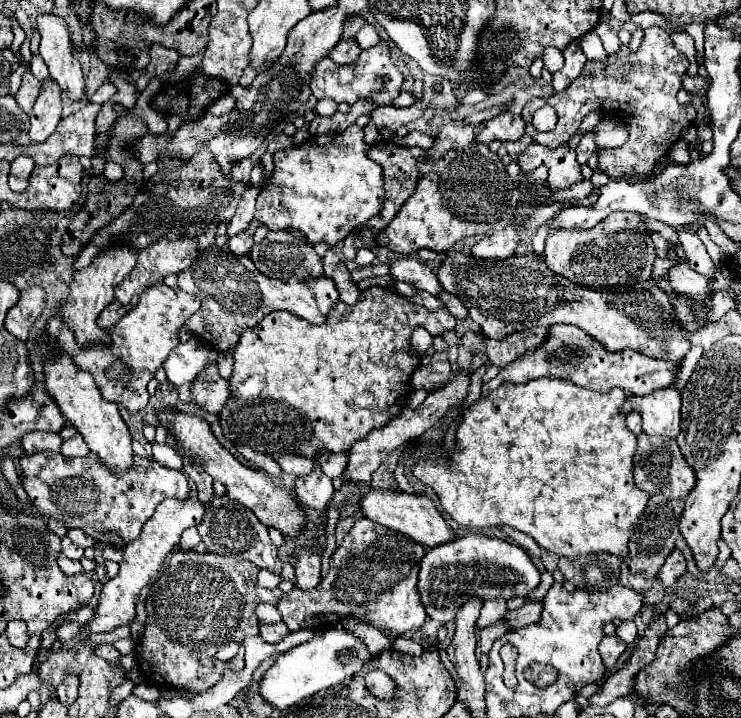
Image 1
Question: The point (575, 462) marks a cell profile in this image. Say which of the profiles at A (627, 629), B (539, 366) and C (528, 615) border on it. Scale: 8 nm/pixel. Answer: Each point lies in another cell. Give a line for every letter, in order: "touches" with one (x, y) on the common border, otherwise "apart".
A: apart
B: touches (560, 379)
C: apart

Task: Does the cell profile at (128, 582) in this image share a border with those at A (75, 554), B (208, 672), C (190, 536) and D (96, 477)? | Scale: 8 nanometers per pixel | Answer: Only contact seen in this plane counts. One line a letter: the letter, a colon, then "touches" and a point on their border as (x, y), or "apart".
A: apart
B: touches (158, 574)
C: touches (182, 532)
D: touches (151, 516)

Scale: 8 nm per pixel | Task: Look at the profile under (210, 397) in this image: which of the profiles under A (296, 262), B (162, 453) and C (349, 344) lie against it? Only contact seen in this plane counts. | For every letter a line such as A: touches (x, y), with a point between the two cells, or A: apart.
A: apart
B: apart
C: touches (227, 397)

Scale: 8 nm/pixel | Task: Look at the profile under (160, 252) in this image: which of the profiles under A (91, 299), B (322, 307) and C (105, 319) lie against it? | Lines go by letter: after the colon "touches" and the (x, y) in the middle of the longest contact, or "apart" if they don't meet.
A: touches (126, 276)
B: touches (188, 268)
C: touches (120, 302)

